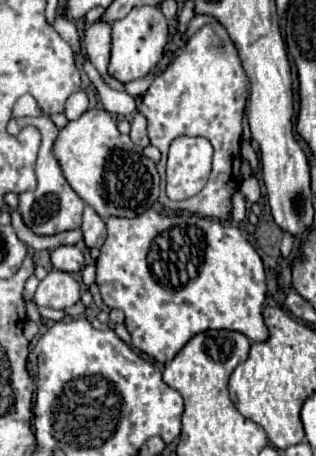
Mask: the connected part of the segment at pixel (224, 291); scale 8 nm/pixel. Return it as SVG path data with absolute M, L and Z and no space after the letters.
M148 209L134 219L110 217L106 219L106 229L108 237L96 259L96 285L108 307L124 311L126 329L136 349L154 357L158 363L168 363L190 337L208 329L240 331L252 343L268 339L268 329L262 319L262 303L266 297L264 265L238 227L198 215L168 217Z

